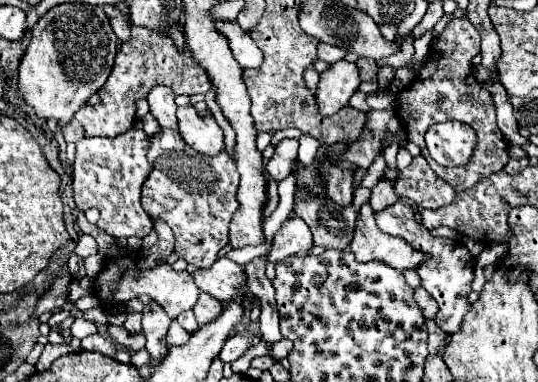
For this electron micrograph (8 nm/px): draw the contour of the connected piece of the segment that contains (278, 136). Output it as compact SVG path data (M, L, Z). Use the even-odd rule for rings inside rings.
M295 128L280 130L273 135L271 144L273 144L276 147L282 139L289 138L289 139L298 140L301 135L302 135L302 132Z

